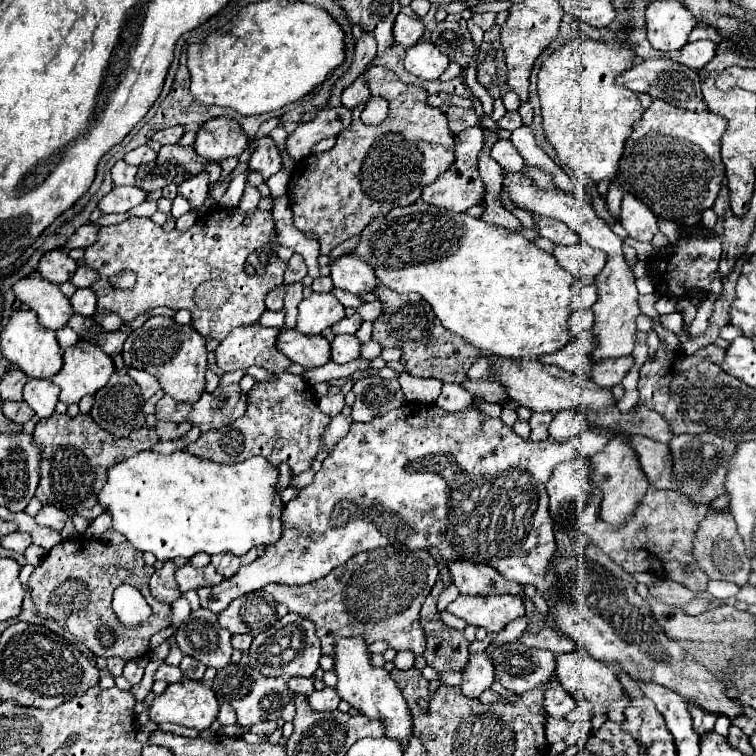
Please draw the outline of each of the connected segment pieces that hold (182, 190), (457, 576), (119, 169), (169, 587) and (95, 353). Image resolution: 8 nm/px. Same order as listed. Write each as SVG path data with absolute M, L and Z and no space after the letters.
M199 174L195 178L189 178L185 184L181 184L177 188L177 192L189 200L191 210L197 212L197 208L203 206L203 202L207 200L207 192L209 192L209 178L207 174Z
M467 560L447 562L449 574L465 596L495 596L495 594L521 594L521 584L505 580L489 564L473 564Z
M119 160L119 162L113 166L111 176L113 176L115 186L137 186L137 180L135 180L137 168L125 164L123 160Z
M165 562L159 570L153 572L151 580L149 580L149 588L151 588L151 594L159 600L159 602L175 602L179 596L181 596L181 590L173 578L175 574L175 566L173 562Z
M79 340L75 346L65 350L63 368L51 378L51 382L61 388L61 402L75 404L83 396L95 394L99 388L103 388L113 372L113 360L105 356L99 346Z

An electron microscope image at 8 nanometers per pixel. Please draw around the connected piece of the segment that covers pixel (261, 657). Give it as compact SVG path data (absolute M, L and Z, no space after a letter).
M287 614L283 616L273 628L267 632L255 636L251 648L249 648L249 666L257 668L263 676L313 676L319 668L321 658L321 644L315 634L315 626L311 620L301 618L299 614Z

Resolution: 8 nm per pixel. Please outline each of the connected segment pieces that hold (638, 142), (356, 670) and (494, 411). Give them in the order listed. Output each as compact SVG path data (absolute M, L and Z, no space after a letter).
M653 100L651 106L643 112L643 118L635 122L633 134L627 140L625 154L619 162L617 182L623 192L631 192L643 204L647 204L657 218L671 220L679 226L697 226L701 222L701 214L713 206L725 178L725 168L721 162L719 140L727 128L727 120L711 114L709 110L691 112L675 108L663 100Z
M341 638L333 646L335 646L333 660L335 660L335 674L337 674L335 690L339 692L339 696L347 700L353 708L357 708L361 714L383 720L385 736L397 738L401 742L401 748L405 750L407 740L411 738L413 732L413 718L391 674L385 668L377 668L371 664L369 644L365 644L365 640L361 638Z
M473 400L471 402L471 408L477 408L477 410L483 411L488 416L493 418L501 417L501 405L497 403L489 403L489 402L477 402L477 400Z

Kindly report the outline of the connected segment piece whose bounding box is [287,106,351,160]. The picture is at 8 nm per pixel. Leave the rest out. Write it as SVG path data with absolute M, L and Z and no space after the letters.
M345 106L325 108L313 120L297 126L297 130L287 138L287 152L295 160L301 160L311 152L313 144L317 144L323 138L337 136L339 132L343 132L343 128L349 126L351 126L351 110L347 110Z

